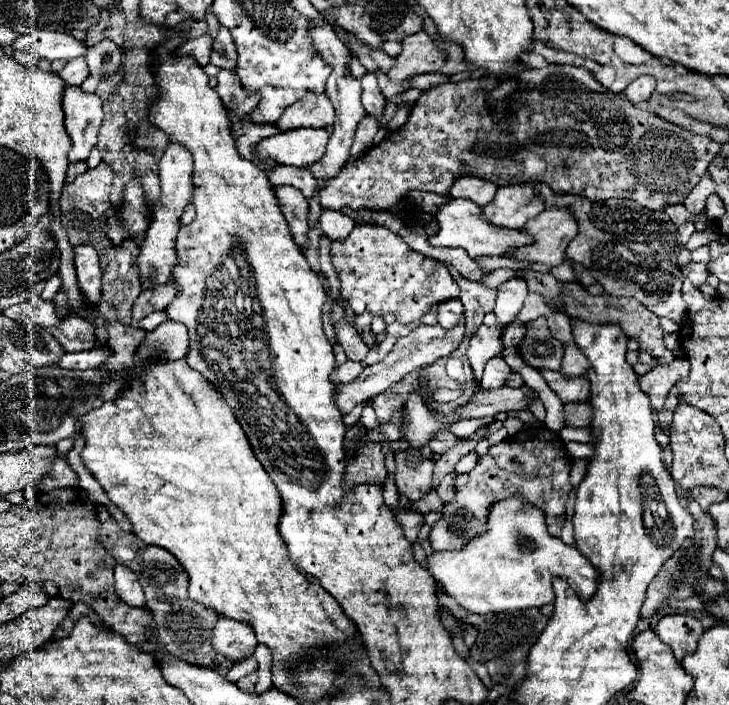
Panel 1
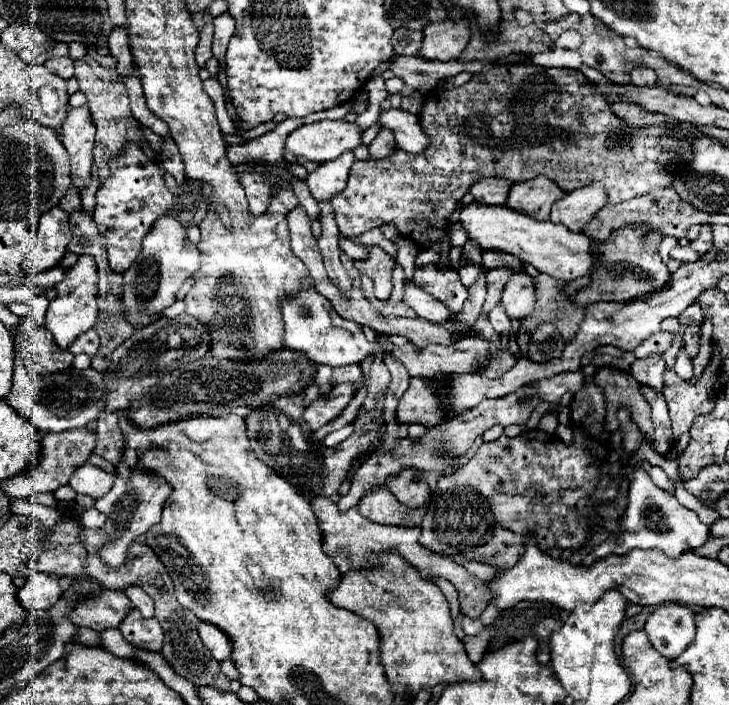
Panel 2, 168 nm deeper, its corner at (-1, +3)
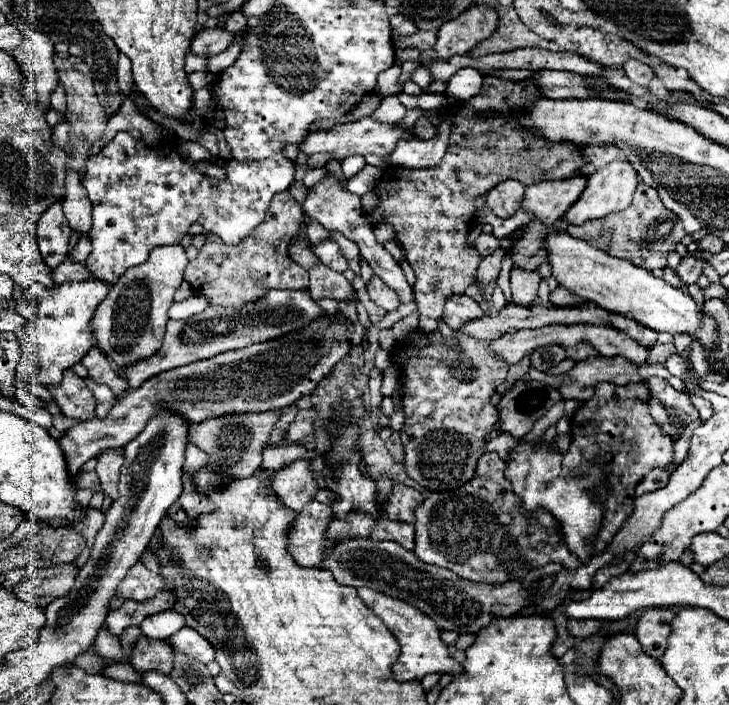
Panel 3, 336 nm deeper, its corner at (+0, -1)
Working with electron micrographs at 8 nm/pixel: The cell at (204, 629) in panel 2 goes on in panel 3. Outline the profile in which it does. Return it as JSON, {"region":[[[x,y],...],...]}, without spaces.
{"region":[[[185,626],[183,630],[167,638],[167,642],[203,664],[209,664],[211,660],[215,660],[215,648],[207,642],[207,638],[203,638],[197,630],[191,630],[189,626]]]}

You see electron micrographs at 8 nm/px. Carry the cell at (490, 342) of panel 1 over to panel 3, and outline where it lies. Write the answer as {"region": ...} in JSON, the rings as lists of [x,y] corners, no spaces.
{"region":[[[511,270],[511,294],[517,306],[531,306],[537,298],[539,288],[539,274],[527,270]]]}

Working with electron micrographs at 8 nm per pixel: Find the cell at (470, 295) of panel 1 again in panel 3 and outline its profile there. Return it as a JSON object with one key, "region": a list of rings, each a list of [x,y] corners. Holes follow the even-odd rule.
{"region":[[[533,220],[533,222],[529,222],[525,226],[525,230],[527,230],[527,234],[523,234],[523,238],[519,238],[519,242],[515,242],[515,250],[511,254],[511,260],[513,260],[513,266],[525,268],[525,270],[535,270],[545,262],[543,258],[547,256],[545,242],[543,242],[545,234],[547,232],[563,232],[563,230],[567,230],[567,222],[559,220],[559,222],[555,222],[555,226],[547,228],[547,226],[543,226],[543,222]],[[531,258],[539,258],[541,264],[533,262]]]}

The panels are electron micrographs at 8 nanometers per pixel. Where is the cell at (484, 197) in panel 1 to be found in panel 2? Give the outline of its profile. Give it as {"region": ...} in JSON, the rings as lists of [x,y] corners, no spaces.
{"region":[[[482,178],[480,182],[476,182],[476,186],[472,186],[470,194],[480,204],[498,206],[498,204],[506,204],[510,188],[512,182],[508,182],[506,178]]]}

